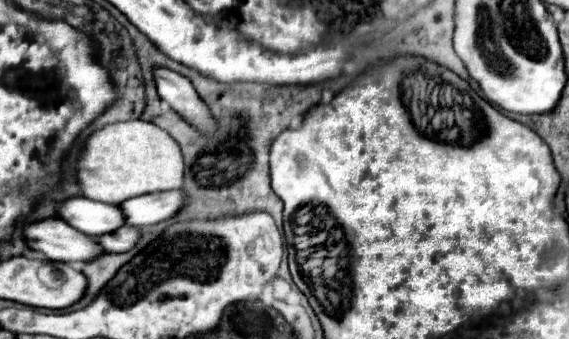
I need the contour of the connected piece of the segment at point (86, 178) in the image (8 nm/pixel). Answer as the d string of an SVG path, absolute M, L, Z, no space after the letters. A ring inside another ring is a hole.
M146 120L118 122L94 132L78 160L78 182L82 196L108 204L128 198L184 186L184 156L180 144L162 128Z

